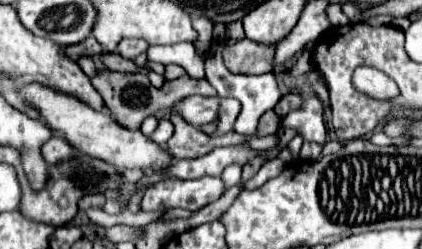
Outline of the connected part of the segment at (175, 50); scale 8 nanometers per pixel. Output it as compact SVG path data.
M176 43L176 45L154 45L148 47L148 61L154 63L176 63L186 69L188 75L202 79L204 77L204 59L196 53L192 43Z

